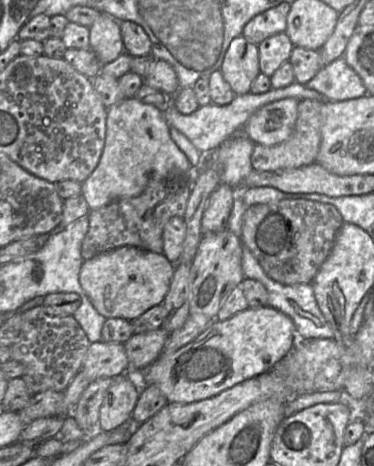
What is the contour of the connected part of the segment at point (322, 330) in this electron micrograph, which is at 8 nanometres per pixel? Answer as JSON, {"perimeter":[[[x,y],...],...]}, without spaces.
{"perimeter":[[[242,245],[242,271],[244,278],[261,282],[268,292],[268,306],[289,316],[294,323],[297,339],[331,339],[334,336],[330,324],[320,311],[312,283],[284,285],[271,279],[245,245]]]}

